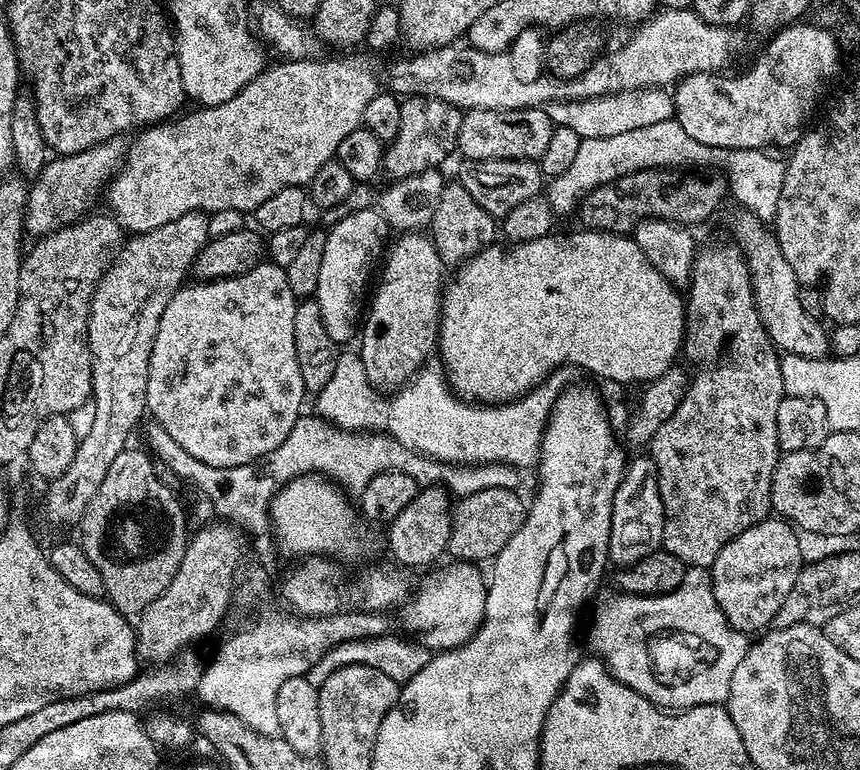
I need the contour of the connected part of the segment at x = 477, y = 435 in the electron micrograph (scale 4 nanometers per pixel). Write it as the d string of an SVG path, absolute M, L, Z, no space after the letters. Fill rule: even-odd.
M355 351L337 355L334 374L330 376L330 382L315 393L315 415L328 420L345 432L358 432L361 434L383 434L393 436L402 446L406 446L412 452L418 452L421 456L428 456L432 460L441 460L444 464L508 464L511 468L527 470L535 465L540 458L540 444L544 440L544 431L548 425L548 419L552 416L552 408L556 405L561 392L569 387L567 371L557 370L550 373L537 387L531 388L525 396L507 404L477 404L461 400L448 384L448 378L444 374L444 365L439 359L432 358L424 367L404 385L403 388L393 391L387 400L385 393L378 390L366 378L366 370L362 366L359 355Z

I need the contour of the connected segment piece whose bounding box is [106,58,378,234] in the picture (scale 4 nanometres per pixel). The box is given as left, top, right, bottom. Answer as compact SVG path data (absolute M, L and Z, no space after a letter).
M285 59L280 62L282 64L276 64L273 68L272 65L265 67L264 71L259 72L241 92L234 94L234 98L230 98L230 102L222 102L213 108L200 106L195 109L197 112L192 112L189 116L181 115L175 122L162 122L141 131L137 135L140 137L137 138L136 145L133 148L131 145L124 163L120 165L119 172L106 189L106 200L108 196L108 204L112 207L109 208L111 215L115 216L121 229L132 234L158 230L158 226L166 226L166 222L174 222L187 212L211 214L218 210L238 210L245 214L252 214L255 213L258 206L262 206L262 202L266 202L266 198L278 194L278 190L311 185L314 174L318 174L318 170L322 170L322 166L326 166L328 161L335 157L338 146L342 146L342 138L346 138L346 134L350 134L350 130L363 125L366 106L370 106L370 102L378 91L375 74L362 61L320 59Z

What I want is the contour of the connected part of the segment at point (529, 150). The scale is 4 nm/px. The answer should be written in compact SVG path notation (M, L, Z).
M540 106L514 110L469 108L462 118L462 130L456 147L464 160L534 160L539 161L550 146L553 122Z

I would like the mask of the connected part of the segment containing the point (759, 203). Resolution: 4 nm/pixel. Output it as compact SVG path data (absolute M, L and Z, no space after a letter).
M673 118L668 121L653 123L647 127L639 127L638 130L631 130L631 131L623 131L622 134L611 135L609 137L602 137L602 138L584 138L580 141L580 146L578 148L578 155L574 158L573 164L571 164L566 169L566 174L558 174L557 176L551 177L547 181L546 184L546 195L548 201L550 202L550 206L552 207L553 213L557 217L564 216L567 212L575 213L577 209L580 207L581 200L584 200L589 196L595 188L598 186L602 186L603 184L609 184L610 182L614 182L618 178L622 178L626 174L634 174L638 170L646 170L647 168L662 168L665 170L704 170L700 168L712 168L708 170L719 170L724 177L728 180L728 190L731 196L731 199L736 199L738 203L741 205L739 206L741 209L744 209L748 212L753 212L759 220L765 222L772 222L775 221L776 215L778 214L778 198L782 194L782 182L786 178L786 164L783 159L779 160L776 156L771 156L773 154L771 151L762 149L762 148L754 148L754 149L722 149L722 148L715 148L714 146L710 145L703 145L702 142L696 142L694 138L690 138L689 134L686 134L686 131L683 130L682 126L679 125L679 122Z

